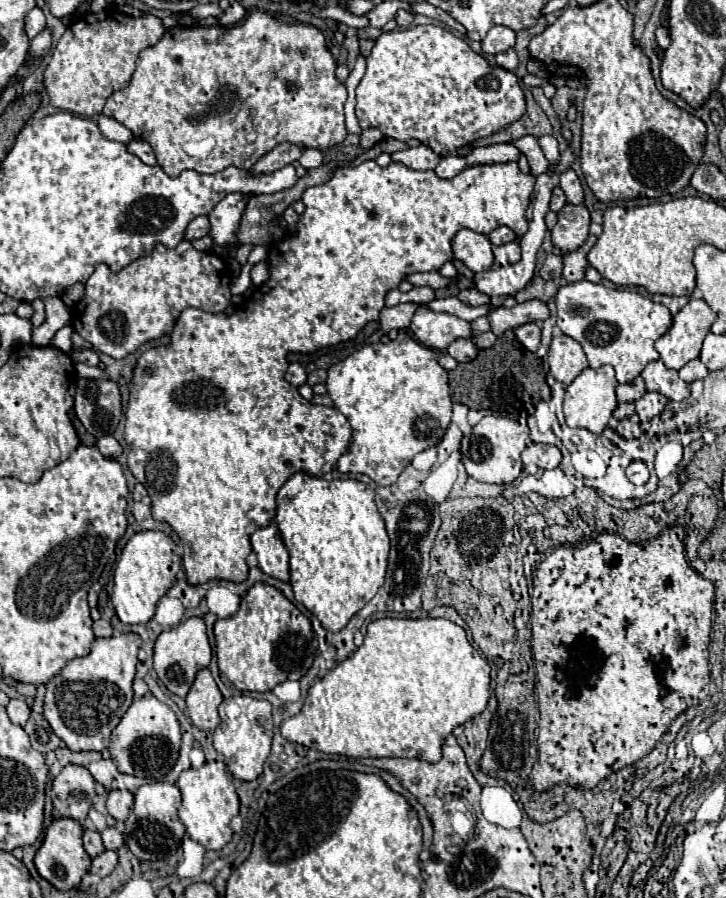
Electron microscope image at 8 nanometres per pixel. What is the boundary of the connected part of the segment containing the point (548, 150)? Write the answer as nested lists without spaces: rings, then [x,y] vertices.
[[[544,135],[538,139],[538,145],[540,145],[542,152],[546,155],[546,159],[550,163],[556,163],[558,161],[558,143],[552,135]]]

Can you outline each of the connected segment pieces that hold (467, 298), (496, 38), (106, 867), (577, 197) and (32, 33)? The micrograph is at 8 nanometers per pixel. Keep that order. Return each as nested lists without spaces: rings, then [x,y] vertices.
[[[462,289],[460,293],[458,293],[458,299],[462,301],[462,303],[466,303],[466,305],[484,305],[484,303],[490,303],[490,297],[488,295],[484,295],[484,293],[480,293],[478,289]]]
[[[496,25],[482,39],[482,51],[496,55],[496,53],[502,53],[502,51],[514,47],[514,43],[516,43],[516,33],[504,25]]]
[[[104,851],[104,853],[96,855],[96,857],[92,857],[90,873],[98,875],[98,877],[106,877],[106,875],[110,875],[110,873],[114,871],[116,863],[118,863],[118,855],[116,855],[116,851]]]
[[[566,169],[564,173],[560,173],[558,177],[558,187],[564,191],[564,195],[568,197],[568,203],[574,203],[574,205],[580,205],[584,201],[582,197],[582,185],[580,185],[580,179],[578,175],[574,173],[574,169]]]
[[[34,7],[32,11],[28,11],[26,13],[26,35],[30,37],[30,39],[34,39],[44,27],[46,27],[46,21],[44,21],[44,13],[38,9],[38,7]]]

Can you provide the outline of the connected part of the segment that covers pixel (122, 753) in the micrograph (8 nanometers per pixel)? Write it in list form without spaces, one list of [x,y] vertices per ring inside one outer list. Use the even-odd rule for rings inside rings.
[[[154,695],[134,699],[130,709],[124,713],[122,721],[112,731],[110,755],[112,759],[116,759],[120,773],[162,781],[162,777],[174,767],[178,751],[180,751],[180,725],[176,721],[176,715],[166,703],[158,701]]]

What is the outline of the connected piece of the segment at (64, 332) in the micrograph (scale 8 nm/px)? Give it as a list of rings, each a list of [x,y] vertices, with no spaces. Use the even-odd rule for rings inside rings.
[[[68,325],[68,327],[60,329],[60,331],[54,335],[54,339],[52,339],[52,343],[50,343],[50,345],[58,347],[60,351],[70,353],[70,351],[72,351],[72,341],[70,341],[70,335],[72,335],[72,327]]]

